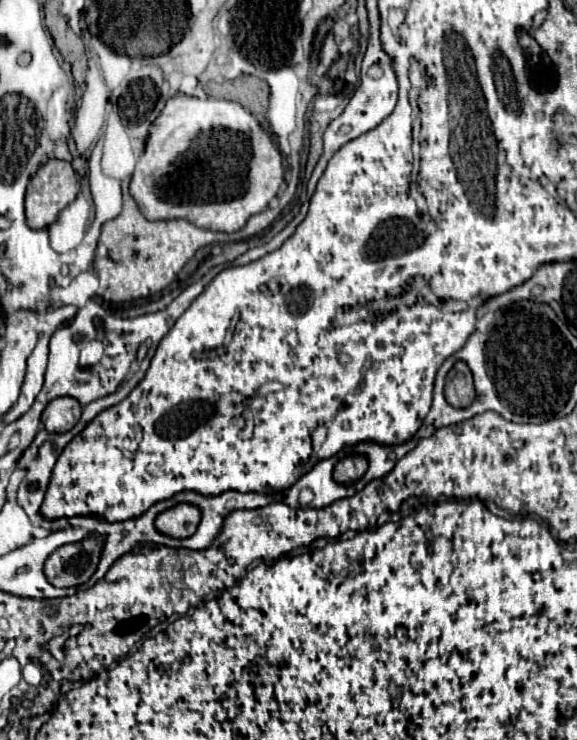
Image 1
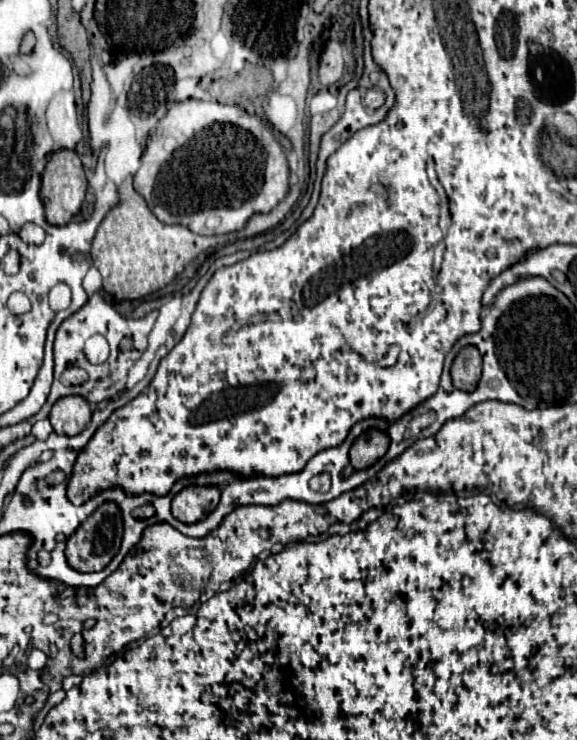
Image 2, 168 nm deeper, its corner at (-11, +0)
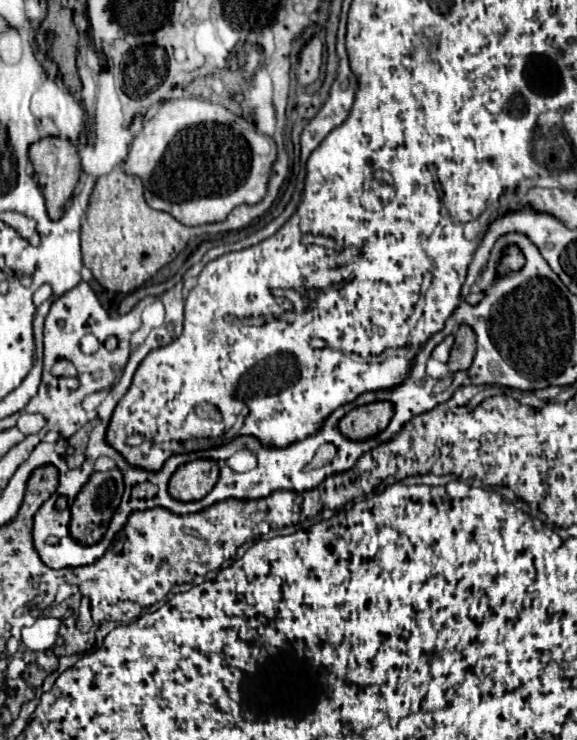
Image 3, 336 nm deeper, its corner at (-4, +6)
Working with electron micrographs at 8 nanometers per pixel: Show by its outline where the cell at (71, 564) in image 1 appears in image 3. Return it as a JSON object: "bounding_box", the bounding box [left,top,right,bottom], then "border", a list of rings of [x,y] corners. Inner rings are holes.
{"bounding_box":[68,469,124,545],"border":[[[112,469],[106,473],[94,473],[70,507],[70,525],[68,525],[70,537],[76,539],[80,545],[100,543],[120,505],[122,493],[124,493],[124,481],[122,481],[122,473],[118,469]]]}

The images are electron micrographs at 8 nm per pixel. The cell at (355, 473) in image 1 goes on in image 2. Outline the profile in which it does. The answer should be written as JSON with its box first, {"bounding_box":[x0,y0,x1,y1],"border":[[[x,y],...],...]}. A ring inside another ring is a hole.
{"bounding_box":[349,429,391,469],"border":[[[379,429],[365,431],[351,445],[351,453],[349,453],[351,465],[355,469],[367,469],[369,465],[373,465],[379,457],[383,457],[387,453],[389,443],[391,443],[391,439],[387,439],[387,433],[383,433]]]}

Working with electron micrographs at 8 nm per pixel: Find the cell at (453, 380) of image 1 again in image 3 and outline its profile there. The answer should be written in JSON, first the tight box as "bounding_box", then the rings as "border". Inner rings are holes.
{"bounding_box":[448,325,476,373],"border":[[[462,325],[456,333],[456,341],[454,341],[454,347],[450,351],[448,371],[450,373],[466,371],[472,365],[474,355],[476,355],[476,335],[470,327]]]}

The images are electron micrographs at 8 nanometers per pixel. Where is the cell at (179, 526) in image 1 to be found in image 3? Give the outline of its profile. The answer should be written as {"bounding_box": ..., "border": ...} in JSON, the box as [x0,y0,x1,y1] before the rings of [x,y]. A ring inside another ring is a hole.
{"bounding_box":[168,459,218,503],"border":[[[196,459],[182,465],[168,483],[168,493],[172,499],[188,503],[206,497],[218,481],[218,463],[210,459]]]}

